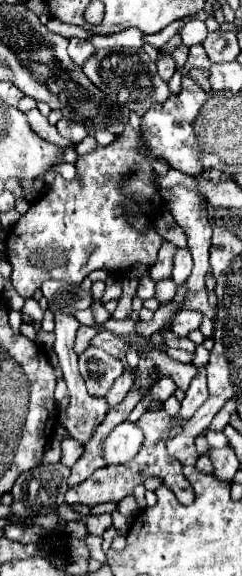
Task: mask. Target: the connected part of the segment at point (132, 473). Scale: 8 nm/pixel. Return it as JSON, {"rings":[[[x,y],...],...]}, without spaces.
{"rings":[[[147,411],[139,421],[137,425],[143,429],[145,433],[145,443],[141,447],[141,451],[129,461],[129,463],[123,463],[123,465],[111,465],[111,467],[105,467],[105,469],[99,469],[95,471],[95,475],[91,475],[89,479],[85,479],[83,483],[71,487],[67,493],[65,493],[65,503],[69,505],[97,505],[97,503],[107,503],[107,501],[121,501],[125,495],[133,493],[133,489],[143,483],[145,479],[157,475],[165,481],[165,485],[175,491],[177,499],[183,503],[183,505],[191,505],[193,503],[193,491],[191,491],[191,485],[187,485],[187,479],[181,471],[181,463],[177,459],[171,459],[171,455],[167,455],[167,449],[165,449],[165,441],[159,439],[159,427],[167,427],[167,423],[171,421],[173,417],[167,415],[165,411]]]}

